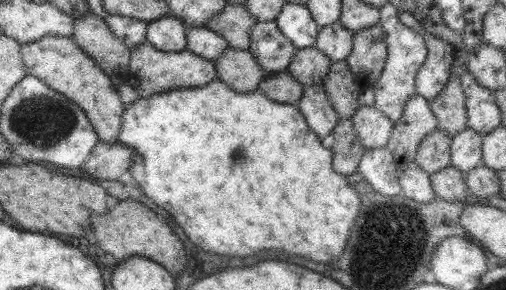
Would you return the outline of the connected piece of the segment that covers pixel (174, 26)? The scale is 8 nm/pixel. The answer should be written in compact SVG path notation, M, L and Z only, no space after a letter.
M172 16L151 20L146 27L146 41L159 51L178 52L185 50L186 30L182 21Z

